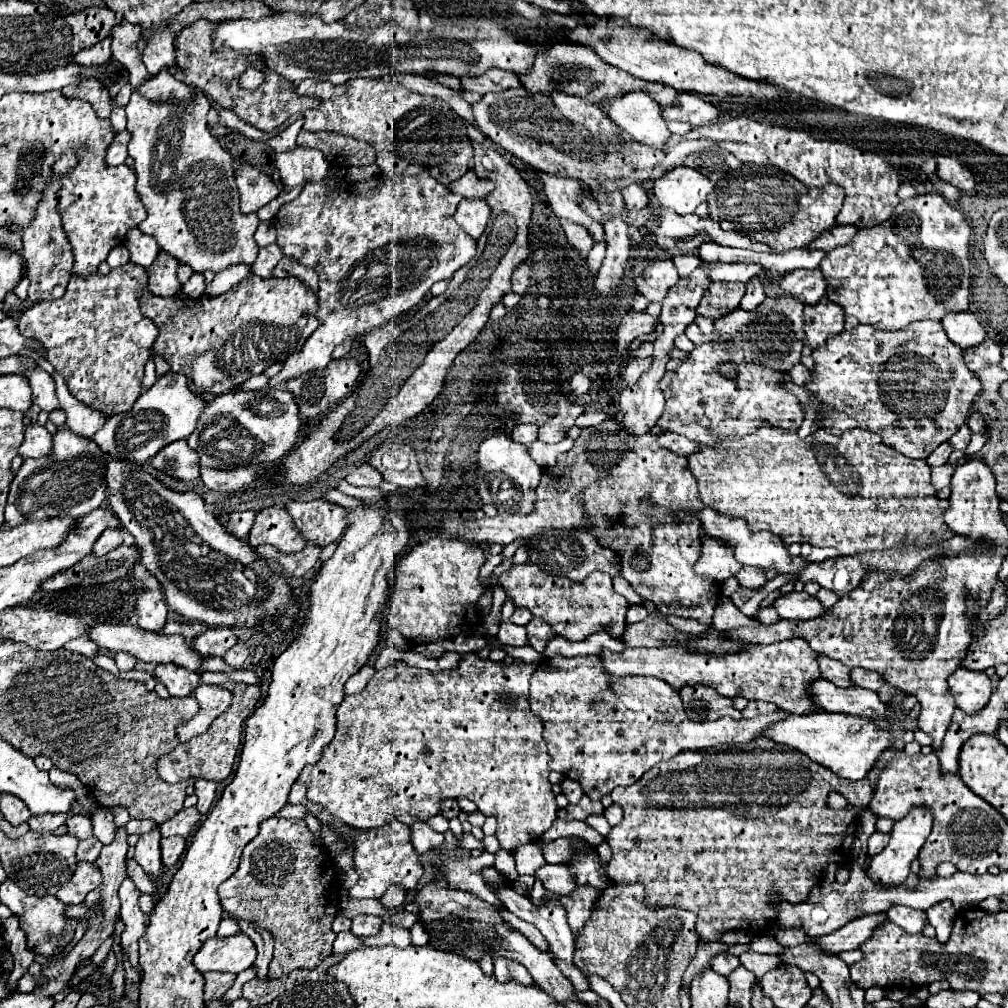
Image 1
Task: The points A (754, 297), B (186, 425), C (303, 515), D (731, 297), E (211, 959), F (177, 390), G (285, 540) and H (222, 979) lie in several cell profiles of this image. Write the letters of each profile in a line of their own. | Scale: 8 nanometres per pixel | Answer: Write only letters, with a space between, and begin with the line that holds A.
A
B F
C
D
E
G
H

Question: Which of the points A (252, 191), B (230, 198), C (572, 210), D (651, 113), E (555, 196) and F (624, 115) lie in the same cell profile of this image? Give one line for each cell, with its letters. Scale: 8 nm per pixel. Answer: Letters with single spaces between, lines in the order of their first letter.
A
B
C E
D F

